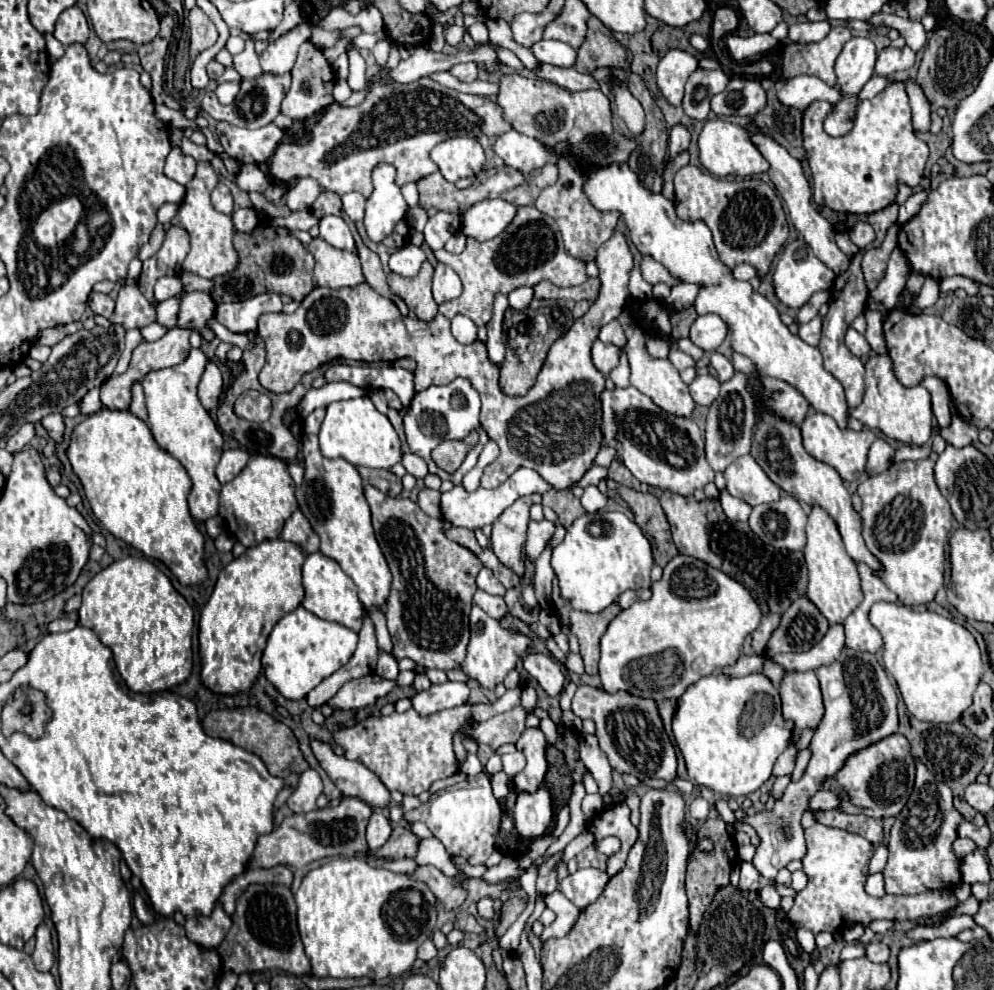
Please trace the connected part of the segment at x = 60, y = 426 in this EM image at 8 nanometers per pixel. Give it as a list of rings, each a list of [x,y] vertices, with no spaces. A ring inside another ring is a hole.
[[[53,412],[49,416],[45,416],[43,420],[43,426],[47,428],[49,436],[55,440],[55,442],[63,442],[63,434],[65,434],[65,424],[63,424],[63,416],[59,412]]]

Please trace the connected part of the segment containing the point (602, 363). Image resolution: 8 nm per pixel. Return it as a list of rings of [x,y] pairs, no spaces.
[[[601,340],[593,342],[593,364],[599,372],[609,374],[617,364],[619,364],[619,356],[621,356],[621,348],[613,346],[613,344],[605,344]]]

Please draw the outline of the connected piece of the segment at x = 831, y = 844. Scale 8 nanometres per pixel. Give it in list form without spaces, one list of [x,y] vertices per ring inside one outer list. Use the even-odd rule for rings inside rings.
[[[813,824],[805,832],[807,854],[803,858],[803,872],[809,884],[797,892],[795,904],[789,910],[789,920],[797,928],[807,928],[813,934],[839,932],[841,926],[869,924],[873,920],[895,920],[897,924],[913,922],[925,916],[945,914],[957,906],[957,898],[951,890],[925,890],[915,896],[883,896],[873,898],[865,892],[863,884],[869,876],[869,860],[873,856],[873,844],[853,832],[829,828],[825,824]]]

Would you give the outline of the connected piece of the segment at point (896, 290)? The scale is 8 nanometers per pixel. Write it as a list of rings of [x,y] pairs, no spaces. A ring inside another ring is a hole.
[[[895,248],[889,260],[885,278],[879,282],[879,286],[873,292],[869,292],[867,308],[879,310],[879,312],[893,310],[897,306],[901,290],[905,288],[907,276],[909,276],[909,264],[905,264],[905,256],[901,256],[901,252],[897,252]]]

